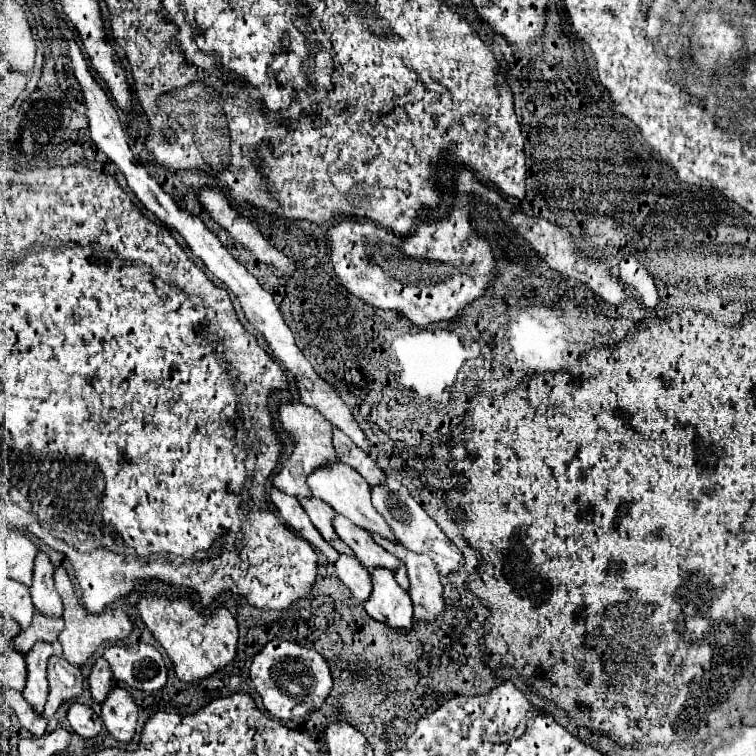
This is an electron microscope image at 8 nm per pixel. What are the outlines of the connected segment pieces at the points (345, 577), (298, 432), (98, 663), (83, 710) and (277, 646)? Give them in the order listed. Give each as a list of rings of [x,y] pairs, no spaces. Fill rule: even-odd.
[[[341,554],[339,560],[335,562],[335,572],[339,580],[351,590],[351,594],[359,602],[367,602],[371,596],[371,576],[369,572],[359,564],[355,556],[345,556]]]
[[[283,402],[279,406],[279,422],[293,438],[295,448],[293,454],[285,460],[283,470],[273,478],[273,486],[289,496],[311,496],[311,490],[307,486],[307,476],[323,466],[339,462],[339,456],[333,448],[333,426],[315,408],[305,406],[301,402]]]
[[[97,658],[89,674],[89,690],[95,702],[103,702],[111,690],[111,668],[105,658]]]
[[[73,702],[73,704],[71,704],[67,718],[69,718],[71,728],[73,728],[79,736],[83,736],[83,738],[93,738],[93,736],[97,736],[97,734],[101,732],[101,728],[103,728],[101,718],[99,718],[89,706],[83,706],[83,704],[79,704],[79,702]]]
[[[271,640],[253,658],[251,682],[263,698],[265,710],[279,720],[301,722],[309,712],[317,710],[333,688],[333,676],[327,660],[313,648],[303,648],[285,640]]]

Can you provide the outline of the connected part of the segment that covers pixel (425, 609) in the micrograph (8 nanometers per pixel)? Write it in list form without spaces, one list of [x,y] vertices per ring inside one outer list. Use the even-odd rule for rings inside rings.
[[[373,536],[377,544],[381,544],[385,550],[395,554],[405,566],[411,580],[411,602],[413,602],[413,618],[419,622],[433,622],[437,616],[445,610],[445,598],[443,598],[443,586],[439,580],[439,574],[435,570],[435,564],[429,556],[415,554],[401,544],[391,544],[389,540],[379,540],[379,536]]]

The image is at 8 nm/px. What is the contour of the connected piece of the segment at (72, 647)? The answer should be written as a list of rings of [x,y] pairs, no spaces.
[[[59,566],[55,570],[55,586],[57,586],[57,592],[63,600],[63,606],[65,606],[65,612],[63,612],[63,618],[65,618],[65,628],[59,636],[59,644],[61,644],[61,652],[63,652],[63,658],[73,664],[73,666],[83,666],[91,654],[101,646],[101,644],[113,644],[117,640],[125,640],[131,630],[133,630],[133,624],[131,620],[127,618],[125,612],[121,610],[105,610],[101,614],[89,614],[77,600],[77,594],[75,594],[75,588],[73,588],[73,582],[67,574],[67,570],[63,566]]]

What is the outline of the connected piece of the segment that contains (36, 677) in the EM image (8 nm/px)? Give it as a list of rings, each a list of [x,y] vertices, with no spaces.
[[[35,644],[35,648],[25,656],[27,662],[27,686],[23,690],[23,698],[31,704],[31,708],[43,716],[43,708],[49,694],[47,684],[47,660],[55,654],[51,644]]]

